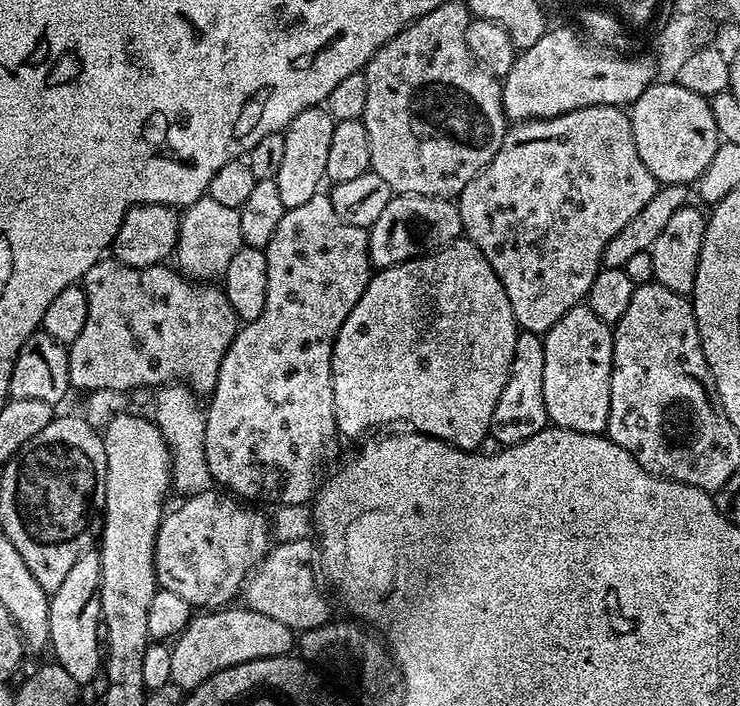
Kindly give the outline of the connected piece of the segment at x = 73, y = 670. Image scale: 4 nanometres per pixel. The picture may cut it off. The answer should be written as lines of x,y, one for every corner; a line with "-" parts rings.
89,550
83,552
78,558
78,562
74,562
74,566
71,567
69,573
66,574
66,578
62,581
62,586
58,586
58,590
51,593
48,602
48,613
50,614
50,634
48,635
48,642
50,645
50,652
53,652
55,663
62,666
62,670
66,670
66,674
70,674
70,678
74,678
74,682
81,686
87,686
96,675
101,675
102,672
102,617
100,614
100,553
96,550

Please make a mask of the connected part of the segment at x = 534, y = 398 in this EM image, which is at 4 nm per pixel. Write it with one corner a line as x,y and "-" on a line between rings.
521,331
514,342
514,358
502,398
498,398
498,406
494,406
490,436
493,441
497,440
497,445
526,442
526,438
534,438
534,434
549,427
546,402
542,398
542,366
546,366
543,339
535,332

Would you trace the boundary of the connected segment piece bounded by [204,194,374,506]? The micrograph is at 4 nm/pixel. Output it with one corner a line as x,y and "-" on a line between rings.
317,194
310,202
302,202
302,206
294,206
285,211
282,222
278,222
278,230
274,230
274,238
270,238
266,254
266,306
262,306
262,314
258,318
247,321
237,331
234,342
226,350
222,358
222,366
218,366
218,382
206,404
204,412
204,449
206,450
206,466
210,470
213,481
221,489
244,502
261,500
264,504
279,506
282,504
307,505
313,499
321,479
320,467
327,460
336,456
336,419
334,418
334,382
332,381
332,351
338,338
338,330
342,330
342,322
350,318
350,310
362,298
362,290
366,290
368,280
373,274
371,260
368,259
369,229
350,226
350,222
342,222
332,205
332,197
328,194

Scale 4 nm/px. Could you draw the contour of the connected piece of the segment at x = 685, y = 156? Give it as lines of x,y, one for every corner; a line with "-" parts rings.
675,82
660,83
649,84
647,90
630,106
634,146
638,150
638,158
642,158
642,162
646,162
646,170
650,170
650,174
654,174
654,178
661,185
683,184
692,186
699,181
706,166
710,166
718,146
722,143
718,134
716,119
712,113
712,105
709,97
694,94
694,90
686,90
681,84

